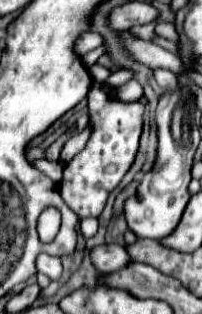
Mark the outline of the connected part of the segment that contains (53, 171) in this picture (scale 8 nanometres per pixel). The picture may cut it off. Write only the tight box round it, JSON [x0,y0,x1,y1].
[34,160,62,185]

